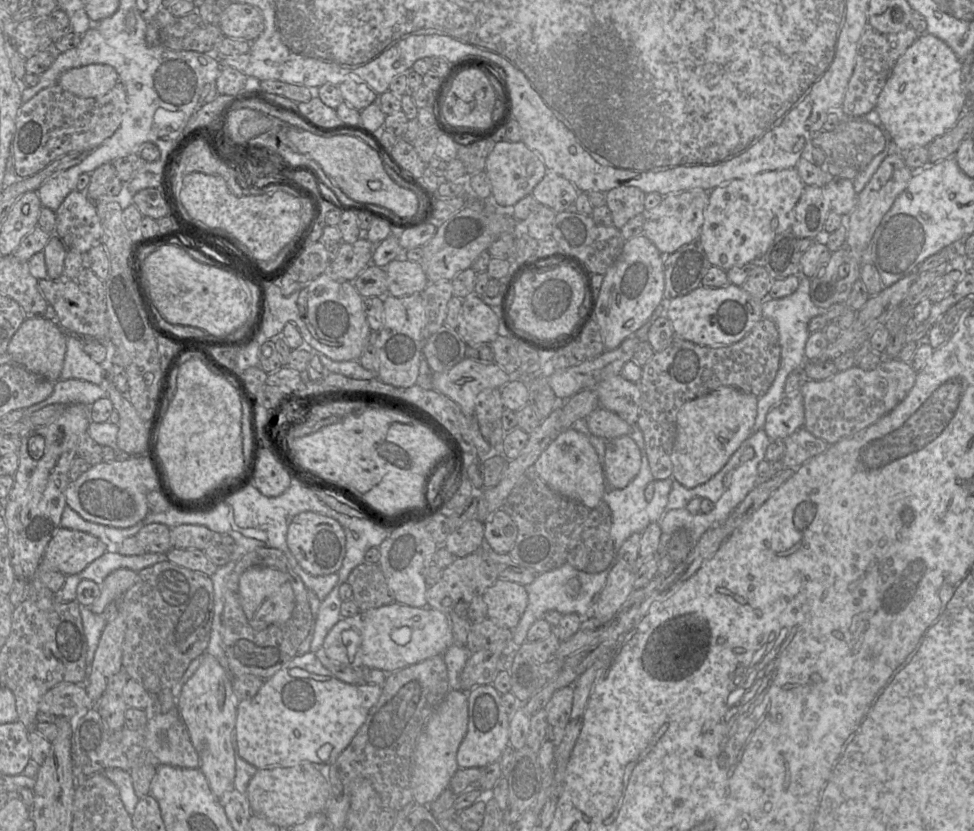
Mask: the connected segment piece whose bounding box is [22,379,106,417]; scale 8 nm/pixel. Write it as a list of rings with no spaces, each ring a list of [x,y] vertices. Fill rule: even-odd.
[[[59,379],[54,383],[53,393],[44,401],[22,409],[24,417],[51,404],[83,404],[91,406],[100,398],[105,398],[106,392],[99,386],[80,379]]]

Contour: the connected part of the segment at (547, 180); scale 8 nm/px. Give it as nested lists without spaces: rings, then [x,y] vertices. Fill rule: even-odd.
[[[547,170],[546,175],[532,190],[531,195],[539,204],[558,213],[574,204],[578,193],[579,191],[570,181]]]

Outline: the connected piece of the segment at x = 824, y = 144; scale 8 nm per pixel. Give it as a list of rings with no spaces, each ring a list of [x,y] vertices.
[[[841,121],[831,131],[816,132],[811,143],[821,148],[826,155],[822,166],[831,176],[853,180],[885,146],[881,129],[871,122]]]

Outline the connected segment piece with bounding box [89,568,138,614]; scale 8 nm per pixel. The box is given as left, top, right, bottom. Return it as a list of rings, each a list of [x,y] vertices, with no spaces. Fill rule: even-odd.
[[[119,568],[106,576],[100,586],[100,596],[89,607],[95,614],[102,614],[105,607],[112,601],[120,600],[137,580],[138,573],[129,568]]]

